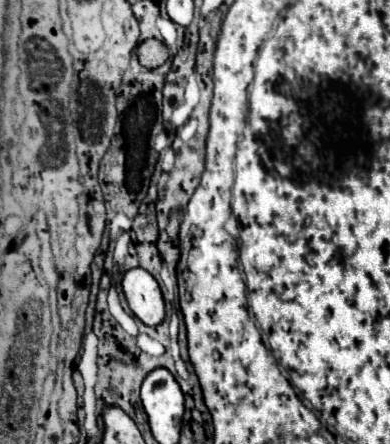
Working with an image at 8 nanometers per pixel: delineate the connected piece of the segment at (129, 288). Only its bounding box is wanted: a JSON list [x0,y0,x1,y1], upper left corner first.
[123,267,165,325]

